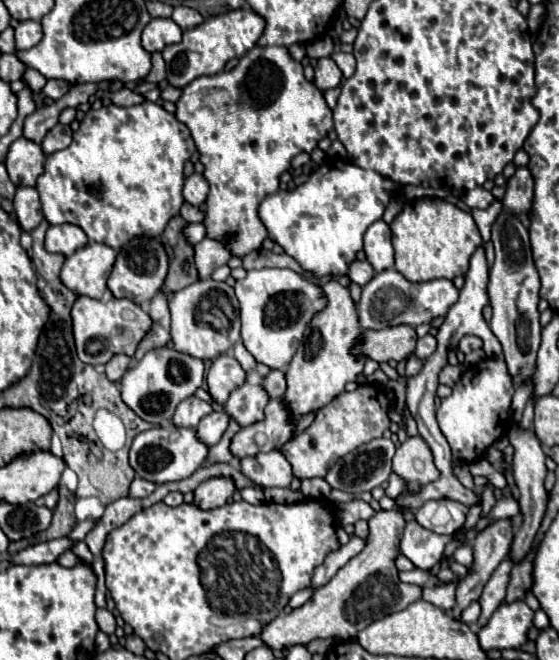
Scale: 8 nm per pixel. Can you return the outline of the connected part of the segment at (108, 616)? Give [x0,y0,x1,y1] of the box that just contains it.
[97,609,115,635]

